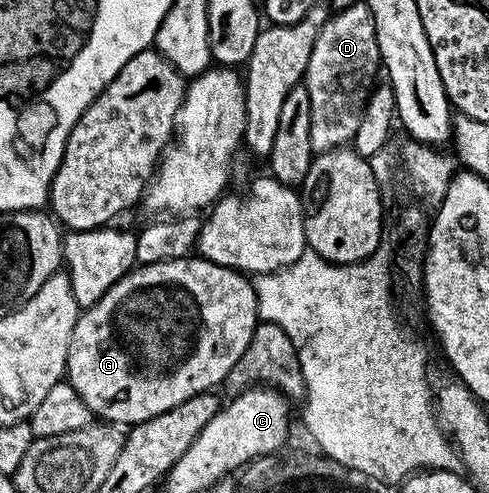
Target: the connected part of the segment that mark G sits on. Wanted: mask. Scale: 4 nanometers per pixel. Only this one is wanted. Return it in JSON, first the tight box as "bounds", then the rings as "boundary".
{"bounds":[65,256,258,424],"boundary":[[[186,256],[166,262],[147,262],[124,274],[93,307],[87,307],[78,313],[75,332],[71,332],[71,344],[67,352],[65,365],[67,381],[73,385],[75,392],[79,392],[79,396],[89,410],[106,423],[136,424],[143,420],[151,420],[159,416],[159,412],[167,412],[175,408],[175,404],[183,404],[183,400],[191,400],[191,396],[217,388],[213,386],[220,387],[225,381],[227,372],[231,372],[231,368],[235,365],[235,360],[239,360],[247,344],[251,344],[251,336],[255,332],[258,321],[255,288],[242,271],[208,262],[206,258],[200,256]]]}

